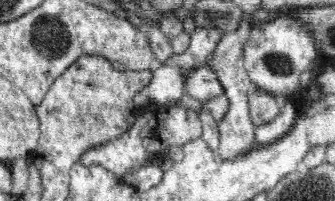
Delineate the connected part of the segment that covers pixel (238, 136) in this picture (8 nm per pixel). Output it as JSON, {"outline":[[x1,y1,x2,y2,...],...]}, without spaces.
{"outline":[[253,17,241,19,238,27,234,31,225,33,221,42,211,52,211,55,205,58,205,62,201,62,201,65,207,65,207,67,211,67,217,73,217,77,219,77,219,81,223,85,223,91,225,91,224,96,227,96,227,99,229,99,227,115,218,123,220,143,217,151,222,158,230,158,230,160,239,158,241,154,245,154,247,150,255,147,254,130,256,126,251,121,251,114,248,107,248,93,255,85,251,82,247,74,247,69,245,68,243,48,247,44,247,38,251,36,251,30,257,24,257,22,253,22]]}

